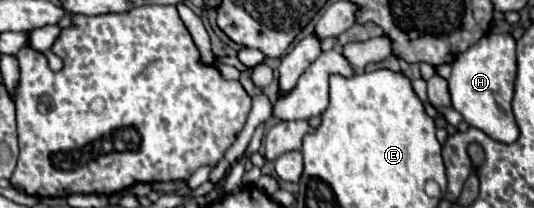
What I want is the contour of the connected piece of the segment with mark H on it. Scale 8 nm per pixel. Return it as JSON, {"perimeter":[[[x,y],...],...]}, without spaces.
{"perimeter":[[[486,34],[466,52],[458,54],[452,62],[452,76],[448,78],[452,108],[458,110],[470,126],[482,130],[484,134],[488,134],[490,138],[494,138],[498,142],[512,144],[518,138],[518,124],[512,114],[514,80],[516,80],[516,42],[514,42],[514,38],[510,34]]]}

